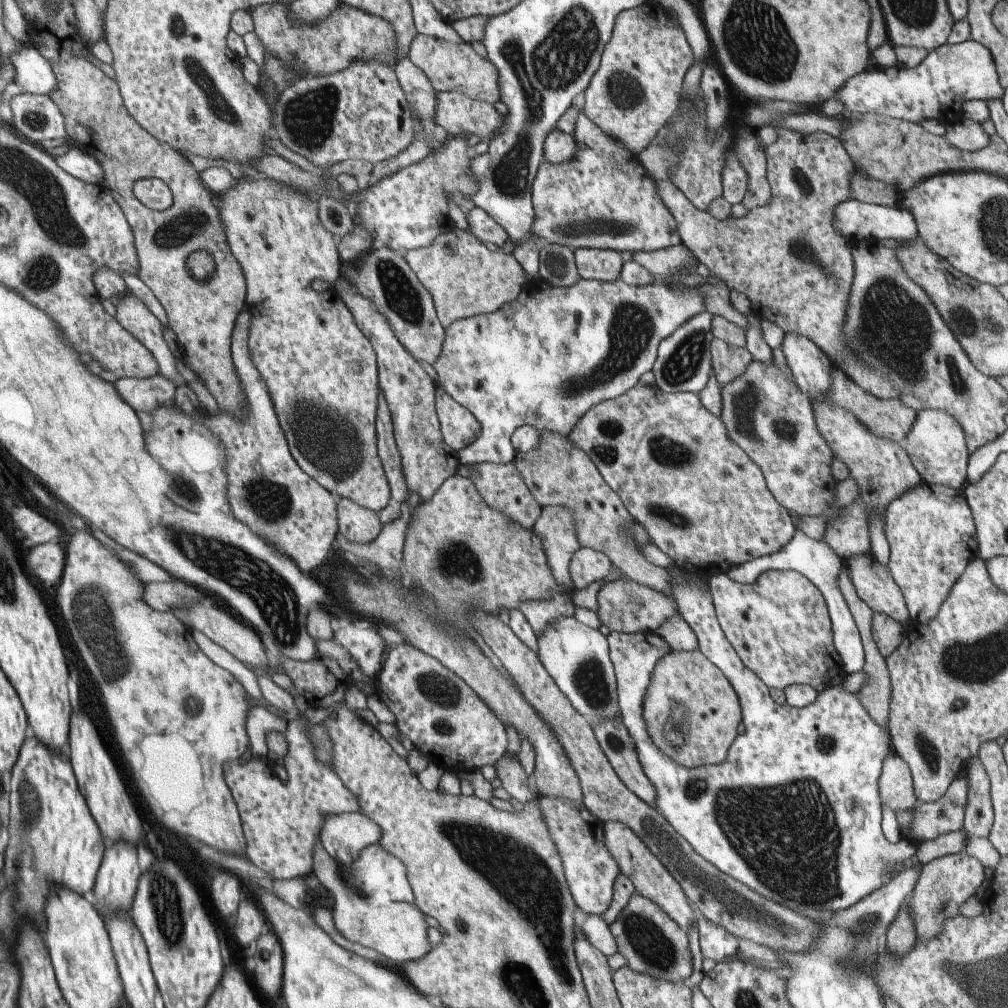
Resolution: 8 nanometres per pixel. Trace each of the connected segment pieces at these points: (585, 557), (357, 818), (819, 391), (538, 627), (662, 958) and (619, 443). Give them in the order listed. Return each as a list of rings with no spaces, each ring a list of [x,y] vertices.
[[[579,547],[569,562],[572,590],[583,590],[592,582],[603,582],[611,568],[610,560],[601,551]]]
[[[360,812],[329,814],[319,830],[323,850],[339,866],[349,866],[359,852],[381,838],[379,826]]]
[[[785,333],[780,347],[798,389],[810,399],[822,402],[831,388],[831,360],[808,338],[798,334]]]
[[[551,594],[545,600],[527,600],[519,602],[519,610],[529,623],[535,636],[539,636],[549,624],[553,624],[557,618],[573,616],[573,603],[565,594]]]
[[[638,893],[631,895],[617,918],[609,924],[608,929],[617,946],[617,952],[627,960],[626,965],[633,972],[669,982],[682,982],[689,978],[691,956],[689,956],[686,931],[679,928],[649,898]]]
[[[635,383],[635,386],[618,397],[603,400],[595,406],[591,406],[572,426],[568,438],[579,450],[587,454],[587,458],[593,462],[605,484],[615,491],[625,510],[632,516],[634,522],[643,528],[647,538],[665,556],[669,556],[673,565],[683,571],[695,573],[698,577],[707,580],[710,575],[725,573],[729,569],[733,569],[734,566],[742,565],[743,562],[751,562],[751,560],[769,556],[769,554],[777,552],[779,548],[787,546],[787,542],[791,542],[791,538],[795,536],[795,527],[789,518],[789,514],[783,506],[779,506],[779,502],[775,502],[759,467],[727,436],[726,428],[723,426],[720,417],[709,414],[696,394],[690,392],[667,394],[661,392],[655,384],[644,386]]]

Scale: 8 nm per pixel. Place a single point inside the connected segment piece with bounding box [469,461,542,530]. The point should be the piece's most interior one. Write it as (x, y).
(500, 486)

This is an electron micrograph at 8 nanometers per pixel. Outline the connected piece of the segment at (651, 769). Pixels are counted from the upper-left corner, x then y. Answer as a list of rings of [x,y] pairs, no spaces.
[[[682,616],[682,619],[692,628],[701,654],[706,656],[707,660],[723,673],[723,676],[725,676],[733,687],[740,704],[740,714],[742,723],[744,724],[744,732],[735,736],[735,740],[731,742],[731,746],[729,746],[729,750],[727,750],[727,758],[723,760],[723,764],[697,766],[697,768],[683,768],[683,766],[675,764],[671,758],[667,758],[665,753],[661,752],[661,750],[651,742],[651,738],[649,738],[647,734],[647,728],[645,728],[643,714],[641,714],[643,696],[645,696],[655,663],[671,650],[669,646],[667,646],[667,642],[655,633],[625,634],[610,632],[606,636],[606,640],[608,642],[609,660],[615,674],[619,720],[623,723],[623,726],[625,726],[633,741],[637,760],[641,765],[643,774],[646,774],[647,780],[649,780],[651,786],[655,788],[654,808],[656,811],[685,842],[688,842],[688,845],[691,846],[703,860],[710,862],[719,872],[734,878],[737,882],[743,884],[743,886],[747,886],[749,890],[753,890],[753,892],[766,898],[766,900],[776,902],[789,910],[804,912],[804,914],[806,914],[808,910],[817,912],[823,912],[823,910],[836,911],[849,908],[849,906],[853,906],[853,904],[859,902],[859,900],[863,900],[863,898],[869,896],[871,892],[879,890],[879,888],[887,884],[896,872],[900,870],[899,866],[901,866],[905,860],[915,858],[914,854],[916,850],[916,847],[912,843],[905,840],[902,840],[899,846],[887,842],[887,840],[883,838],[883,832],[881,832],[881,826],[879,825],[881,824],[881,804],[879,804],[877,780],[879,780],[879,774],[881,774],[881,764],[883,764],[883,760],[885,760],[885,754],[893,749],[891,735],[887,732],[887,725],[886,728],[877,726],[877,723],[869,718],[869,714],[867,714],[867,711],[863,708],[861,702],[859,702],[857,693],[847,692],[847,690],[841,686],[841,682],[833,688],[821,690],[819,694],[816,694],[815,700],[813,700],[811,704],[801,708],[791,708],[791,706],[787,704],[777,704],[768,694],[767,686],[765,686],[751,670],[743,666],[743,662],[739,660],[739,656],[737,656],[737,653],[731,648],[731,644],[727,642],[727,638],[725,638],[725,635],[721,632],[716,618],[701,618],[701,620],[695,620],[695,618],[689,618],[689,616]]]

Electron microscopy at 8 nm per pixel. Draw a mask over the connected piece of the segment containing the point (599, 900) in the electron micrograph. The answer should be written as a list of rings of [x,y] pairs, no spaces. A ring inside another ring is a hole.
[[[542,796],[537,806],[561,858],[563,876],[575,906],[585,914],[600,916],[611,904],[613,882],[619,876],[619,868],[603,842],[604,822],[589,814],[583,802],[568,801],[567,798]]]

